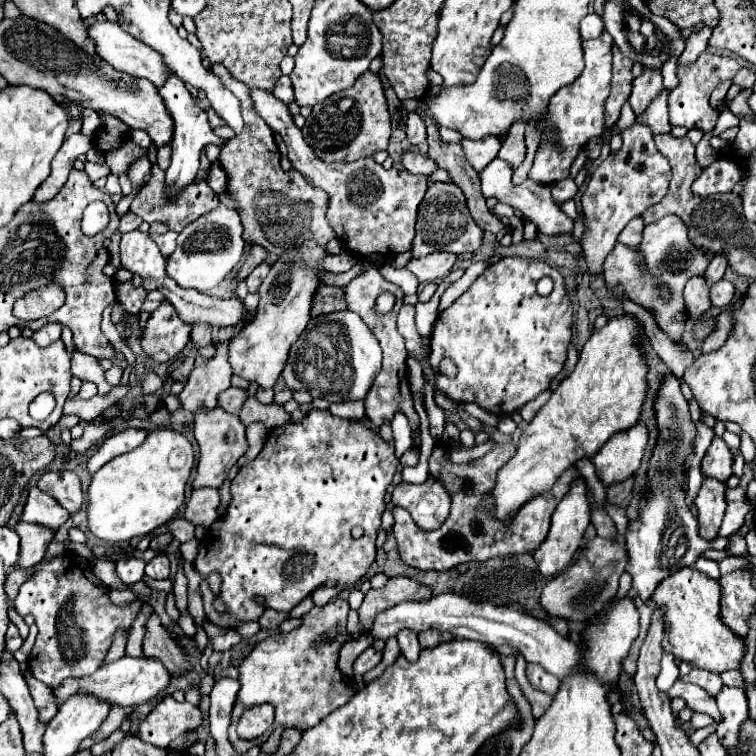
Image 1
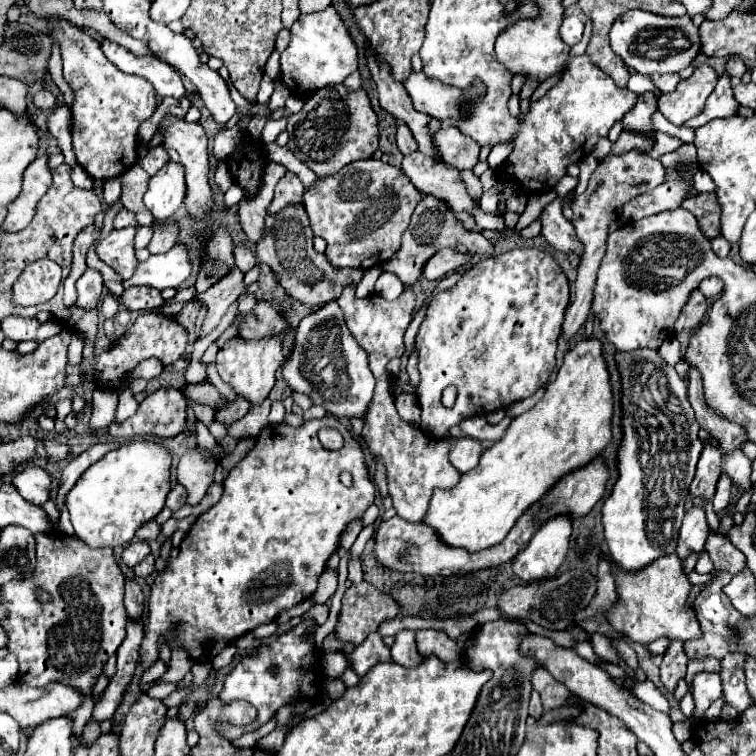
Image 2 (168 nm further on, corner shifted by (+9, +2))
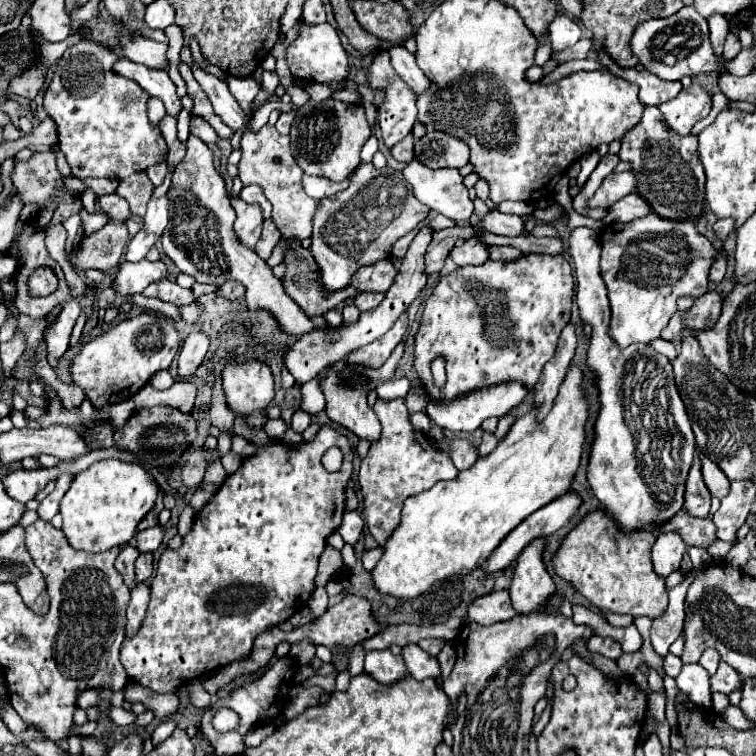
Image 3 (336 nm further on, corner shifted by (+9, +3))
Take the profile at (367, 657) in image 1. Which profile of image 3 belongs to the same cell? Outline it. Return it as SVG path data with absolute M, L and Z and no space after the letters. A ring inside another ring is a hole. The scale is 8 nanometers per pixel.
M371 650L365 656L365 672L381 684L393 684L407 676L401 656L393 656L389 650Z

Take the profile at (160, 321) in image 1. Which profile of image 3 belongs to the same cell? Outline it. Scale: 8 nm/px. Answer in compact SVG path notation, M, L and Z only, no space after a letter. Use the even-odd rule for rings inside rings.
M141 314L121 324L109 328L105 334L99 334L91 342L87 342L81 352L73 358L69 372L77 386L83 388L85 396L91 400L95 408L111 402L129 400L139 388L143 388L149 378L159 372L167 370L177 354L179 348L179 334L173 328L173 322L165 316L157 314ZM117 380L129 386L117 386Z

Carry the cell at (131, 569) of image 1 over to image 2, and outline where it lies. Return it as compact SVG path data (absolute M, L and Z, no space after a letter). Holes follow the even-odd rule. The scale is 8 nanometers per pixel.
M131 541L123 551L123 563L129 567L135 567L139 561L143 561L151 553L147 541Z

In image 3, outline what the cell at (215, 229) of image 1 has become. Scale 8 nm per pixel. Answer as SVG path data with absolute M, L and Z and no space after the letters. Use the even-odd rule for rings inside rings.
M141 260L135 264L123 262L119 266L119 270L113 274L113 286L115 286L117 294L127 296L127 294L139 294L149 284L161 282L165 278L167 278L167 266L161 260L157 260L157 262Z

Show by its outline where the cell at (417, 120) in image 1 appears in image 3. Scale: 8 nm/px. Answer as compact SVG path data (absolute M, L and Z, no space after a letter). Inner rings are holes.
M407 134L399 144L395 144L391 148L391 154L395 160L399 162L411 162L415 158L415 152L413 152L413 134Z

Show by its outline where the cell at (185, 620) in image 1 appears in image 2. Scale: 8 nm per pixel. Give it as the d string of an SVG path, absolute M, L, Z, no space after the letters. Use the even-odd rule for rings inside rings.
M159 659L156 661L155 665L152 665L143 673L139 681L141 684L145 684L157 680L159 677L162 677L166 670L167 668L165 667L165 663Z

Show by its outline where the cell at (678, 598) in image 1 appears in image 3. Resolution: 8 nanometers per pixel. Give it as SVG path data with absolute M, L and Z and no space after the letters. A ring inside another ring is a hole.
M595 510L585 516L585 520L569 532L557 550L553 564L555 572L571 582L591 604L601 612L631 614L659 618L667 610L669 590L665 586L665 576L659 576L651 564L651 548L655 536L649 532L623 534L615 522L605 514L605 510Z

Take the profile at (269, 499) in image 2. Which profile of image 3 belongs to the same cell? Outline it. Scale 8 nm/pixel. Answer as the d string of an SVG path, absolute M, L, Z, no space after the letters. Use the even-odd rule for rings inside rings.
M323 424L317 432L317 436L311 440L311 442L301 442L301 444L285 444L281 440L271 440L267 446L259 446L257 448L257 454L255 456L249 456L243 460L243 464L239 466L237 472L229 474L227 480L221 484L221 488L215 492L215 496L205 504L205 508L201 512L195 514L195 522L193 522L193 528L191 532L183 538L183 544L181 548L177 550L165 550L159 558L159 564L157 564L157 574L151 582L151 602L149 602L149 608L147 608L147 616L143 620L143 626L139 628L137 636L129 638L123 642L121 646L121 662L123 666L127 668L127 674L131 680L143 684L143 686L149 686L149 688L155 688L157 692L175 692L177 686L185 680L191 680L191 678L197 678L201 674L207 674L215 668L221 668L221 666L227 666L229 662L233 660L241 660L243 656L247 656L253 648L253 640L265 632L267 628L271 626L277 626L285 620L289 620L295 612L299 612L303 606L307 606L313 590L315 590L315 570L317 570L317 560L321 556L321 552L325 550L325 540L329 534L333 534L341 520L343 520L343 512L345 512L345 490L347 490L347 484L351 480L351 474L353 474L353 458L355 458L355 452L353 452L353 446L349 444L347 436L343 436L341 432L337 432L335 428L331 428L329 424ZM331 446L339 446L345 454L343 458L343 466L339 472L327 472L321 464L321 458L323 454L331 448Z

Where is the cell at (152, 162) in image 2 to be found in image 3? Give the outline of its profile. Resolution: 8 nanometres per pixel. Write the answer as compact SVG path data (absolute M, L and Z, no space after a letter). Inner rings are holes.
M163 156L163 160L159 162L159 164L153 164L151 168L147 168L145 172L147 172L147 176L149 176L149 180L155 184L155 186L159 186L161 182L163 182L163 178L165 178L165 174L167 174L167 156Z

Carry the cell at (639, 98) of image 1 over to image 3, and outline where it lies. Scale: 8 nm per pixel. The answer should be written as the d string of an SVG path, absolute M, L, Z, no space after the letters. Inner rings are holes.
M645 106L639 124L621 140L621 160L631 162L637 176L639 192L653 208L655 214L671 220L697 218L705 204L705 172L697 156L697 138L679 136L667 128L659 108Z

